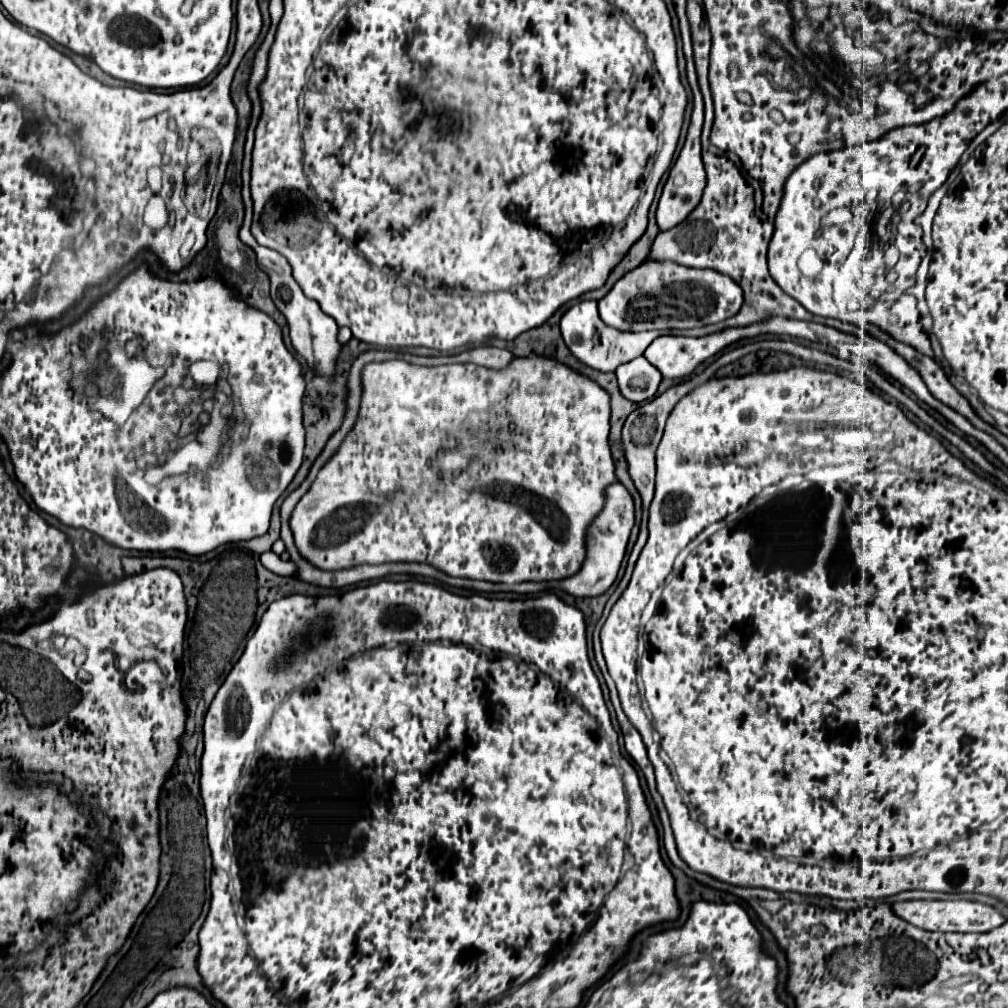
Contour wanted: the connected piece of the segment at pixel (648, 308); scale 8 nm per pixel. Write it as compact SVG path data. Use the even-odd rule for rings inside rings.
M645 261L633 271L627 271L613 289L599 301L599 315L601 319L619 329L619 331L649 331L649 329L691 329L691 327L705 327L711 323L725 321L733 317L743 305L743 291L739 285L723 273L713 269L691 269L683 265L673 265L671 261ZM661 299L661 307L655 301Z

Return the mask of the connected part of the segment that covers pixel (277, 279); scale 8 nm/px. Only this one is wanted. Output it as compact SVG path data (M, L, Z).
M247 205L249 211L243 219L243 225L239 229L239 237L245 245L249 245L255 253L257 253L257 263L259 267L269 275L269 281L271 281L271 299L273 303L277 305L277 309L287 317L287 323L289 323L289 329L291 329L291 343L293 347L297 349L299 355L303 355L307 359L307 363L317 369L321 375L333 375L335 373L335 361L337 361L337 355L339 355L339 341L337 341L337 323L333 317L325 315L319 307L317 301L305 297L305 293L301 291L301 287L297 285L297 281L293 279L291 275L291 267L287 263L287 259L277 253L277 251L271 251L271 249L265 249L261 247L255 237L251 235L251 205Z

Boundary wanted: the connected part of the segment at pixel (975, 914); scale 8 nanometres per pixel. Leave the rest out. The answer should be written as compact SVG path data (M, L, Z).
M901 901L891 905L893 913L901 917L903 921L921 927L925 931L963 931L963 933L987 933L1001 923L1005 923L1005 917L1001 911L997 911L991 905L979 903L979 901Z

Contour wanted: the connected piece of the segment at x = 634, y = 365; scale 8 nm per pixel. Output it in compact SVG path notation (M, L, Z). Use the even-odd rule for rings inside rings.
M637 357L617 367L615 375L623 397L633 403L643 403L653 399L661 383L661 373L645 357Z

